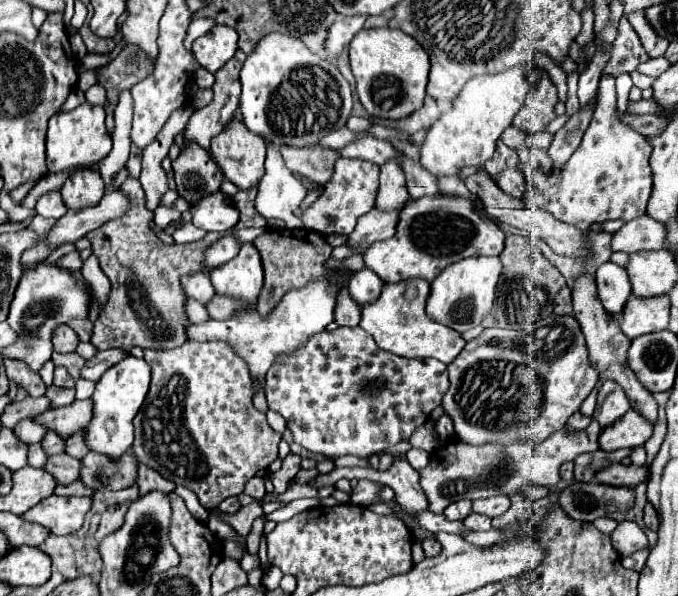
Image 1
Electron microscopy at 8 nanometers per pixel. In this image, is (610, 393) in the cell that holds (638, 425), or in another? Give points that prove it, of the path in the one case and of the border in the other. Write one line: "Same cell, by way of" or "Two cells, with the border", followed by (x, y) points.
Two cells, with the border (601, 429), (616, 423), (632, 408)

